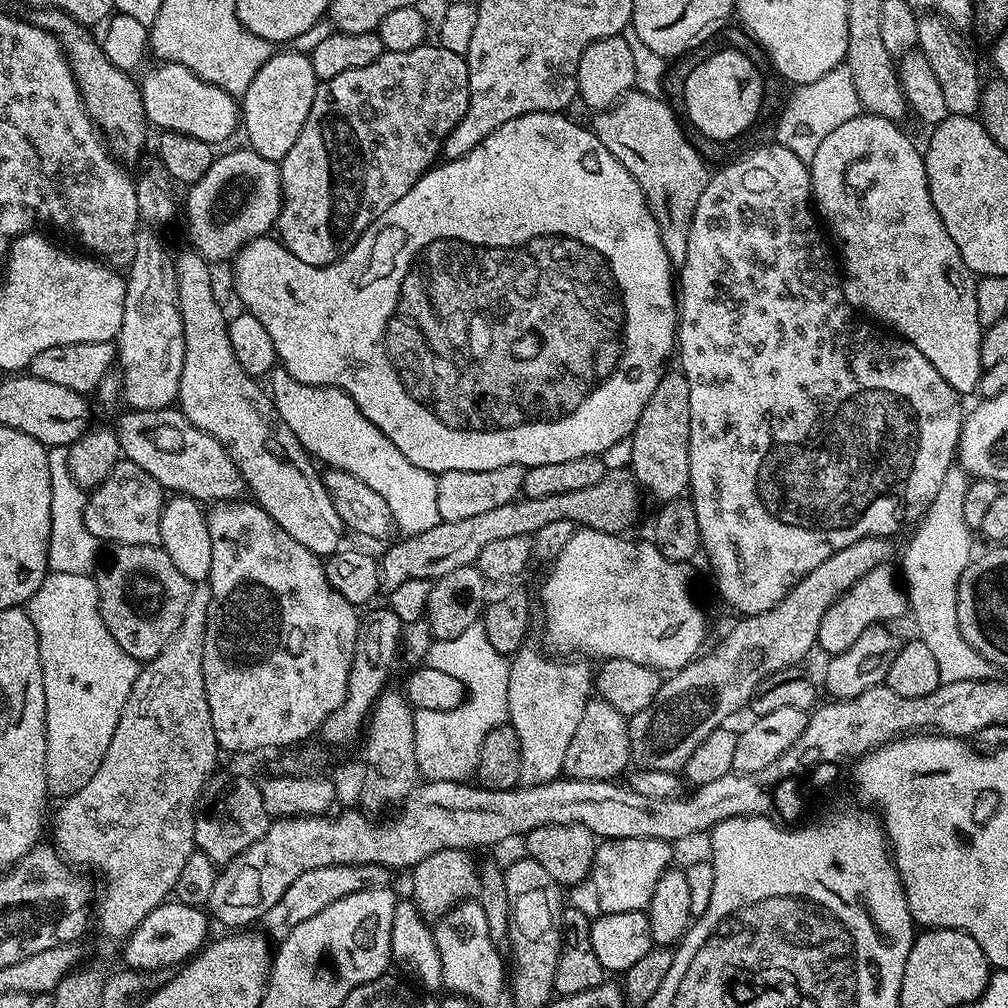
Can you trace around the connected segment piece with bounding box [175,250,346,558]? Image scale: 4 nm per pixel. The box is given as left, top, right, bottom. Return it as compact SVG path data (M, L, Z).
M187 250L175 257L176 277L178 278L178 306L184 331L184 361L180 379L178 407L188 421L198 430L213 436L228 451L230 458L238 466L247 491L252 492L251 499L259 504L290 538L302 542L314 555L327 558L341 547L340 539L346 536L346 529L334 502L324 485L324 477L317 461L308 455L307 450L294 438L294 430L282 422L278 410L272 404L272 397L267 391L259 388L257 381L234 358L234 348L230 346L228 333L229 317L224 316L220 304L216 301L216 292L212 289L212 272L207 261L204 261L194 250Z

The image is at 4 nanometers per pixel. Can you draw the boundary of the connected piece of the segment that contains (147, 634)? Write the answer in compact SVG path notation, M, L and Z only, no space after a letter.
M117 544L108 556L108 565L101 576L95 577L96 589L100 595L100 613L104 619L104 625L110 630L110 634L130 654L130 658L141 662L153 660L170 642L174 630L182 626L182 614L186 614L186 602L190 602L193 581L187 580L170 562L170 554L154 544Z

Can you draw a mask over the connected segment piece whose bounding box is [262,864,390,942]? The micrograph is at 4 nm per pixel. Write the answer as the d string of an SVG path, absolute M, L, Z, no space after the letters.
M331 864L318 866L318 870L306 870L306 874L298 874L294 882L290 882L290 890L270 906L264 915L262 928L273 941L279 942L288 936L306 918L314 918L314 914L322 914L326 906L338 902L338 898L346 898L346 894L361 892L366 886L384 886L389 883L389 869L383 864Z

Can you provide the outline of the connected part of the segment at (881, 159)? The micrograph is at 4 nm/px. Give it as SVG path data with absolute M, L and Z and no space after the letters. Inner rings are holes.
M861 114L850 118L850 122L845 122L843 126L838 126L838 130L833 130L822 141L822 146L818 146L818 154L814 154L814 158L810 161L814 208L826 228L826 223L828 223L829 229L827 228L827 231L830 236L830 231L832 231L833 238L840 243L841 257L839 256L839 259L842 261L842 287L848 305L856 309L857 313L894 330L895 335L910 341L918 350L922 350L922 354L930 362L930 366L934 366L934 370L938 370L938 374L942 374L942 378L946 378L946 382L955 392L961 394L975 393L980 387L982 371L980 367L980 343L984 337L982 325L978 318L977 277L968 269L966 262L962 262L962 254L958 254L958 246L954 246L954 238L950 238L950 234L930 198L926 166L921 149L919 147L916 149L915 142L900 127L901 125L897 121L888 120L884 116Z

